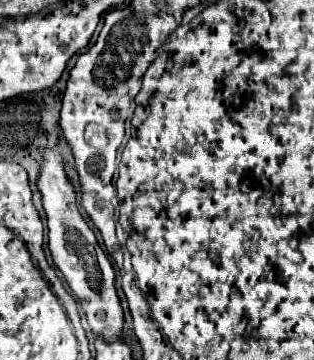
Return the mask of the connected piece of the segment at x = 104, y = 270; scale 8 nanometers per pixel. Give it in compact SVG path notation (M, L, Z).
M46 149L42 153L42 165L40 165L36 185L42 193L42 207L46 211L46 221L50 229L48 249L50 249L54 265L62 271L74 297L78 297L80 305L84 307L94 335L100 335L106 341L120 339L124 319L122 319L120 299L114 289L114 269L108 257L104 255L104 251L100 249L94 231L88 227L88 223L82 219L76 207L76 191L70 185L70 179L64 171L62 155L58 151Z

